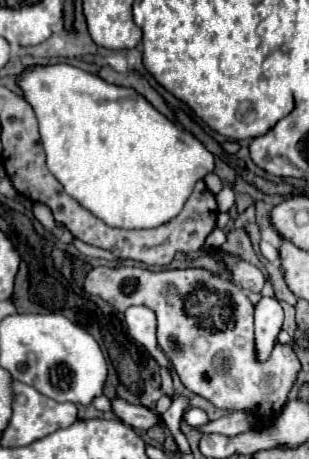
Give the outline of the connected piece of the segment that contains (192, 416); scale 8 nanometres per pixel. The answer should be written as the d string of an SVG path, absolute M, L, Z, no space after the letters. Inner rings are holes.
M189 409L189 411L185 411L183 421L187 421L191 427L203 427L203 425L209 423L207 413L201 411L201 409Z

